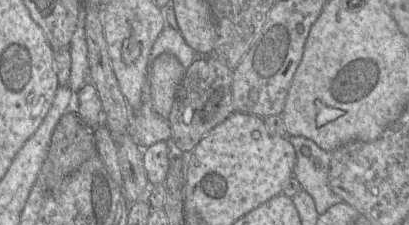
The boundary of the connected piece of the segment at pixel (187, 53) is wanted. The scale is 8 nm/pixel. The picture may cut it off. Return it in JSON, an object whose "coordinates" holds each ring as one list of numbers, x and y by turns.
{"coordinates":[[165,26,153,44,149,56,149,67,152,61,162,53,171,53,176,56,184,69,187,69,198,55,186,43,179,30,171,26]]}

